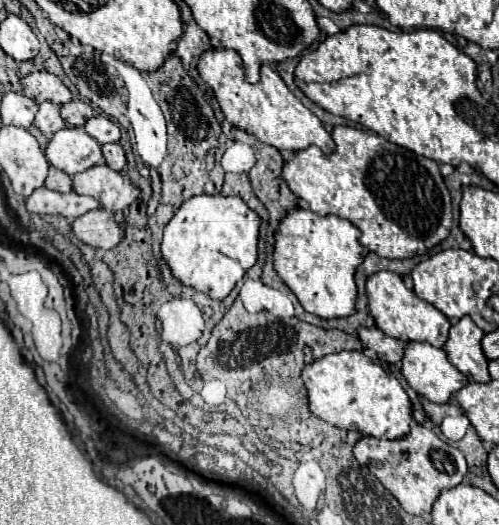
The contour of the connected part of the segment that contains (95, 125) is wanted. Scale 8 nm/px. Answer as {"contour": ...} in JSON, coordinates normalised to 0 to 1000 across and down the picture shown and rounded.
{"contour":[[[194,219],[178,227],[166,242],[182,261],[190,261],[198,272],[230,272],[242,265],[242,246],[230,230],[222,230],[210,219]]]}

